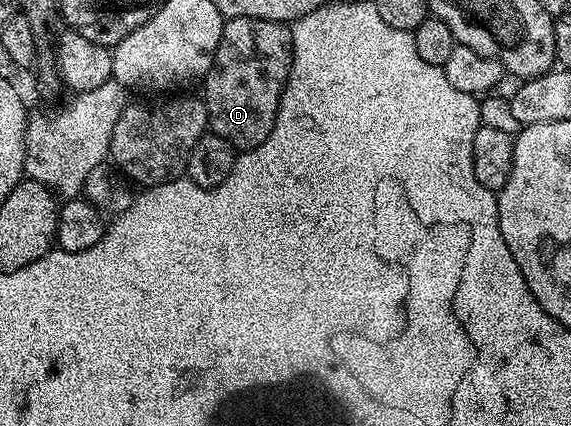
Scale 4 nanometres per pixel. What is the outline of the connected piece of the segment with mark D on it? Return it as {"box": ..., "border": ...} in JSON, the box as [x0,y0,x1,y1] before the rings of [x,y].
{"box":[202,19,292,152],"border":[[[229,19],[218,41],[214,61],[202,80],[202,98],[208,110],[211,134],[230,141],[237,152],[248,151],[262,145],[274,129],[274,121],[280,113],[280,99],[292,68],[292,32],[283,23],[261,19]]]}

